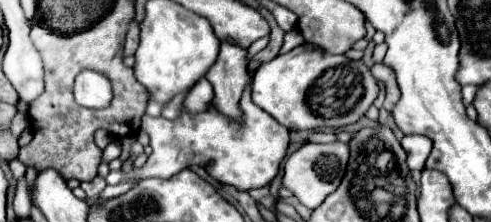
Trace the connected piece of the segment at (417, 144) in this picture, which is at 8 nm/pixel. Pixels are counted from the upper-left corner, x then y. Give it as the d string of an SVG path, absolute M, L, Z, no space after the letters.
M404 135L402 147L408 153L408 167L410 169L424 169L424 161L432 149L430 139L422 137L422 135Z

